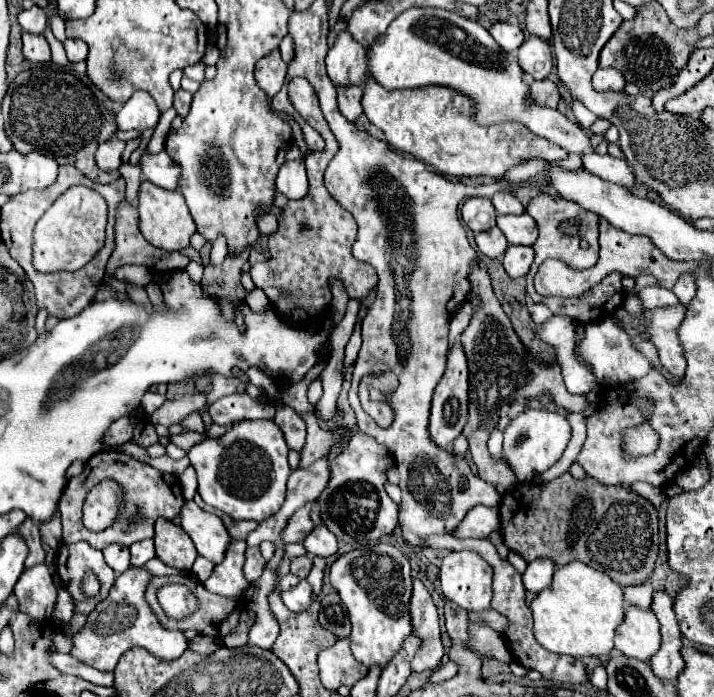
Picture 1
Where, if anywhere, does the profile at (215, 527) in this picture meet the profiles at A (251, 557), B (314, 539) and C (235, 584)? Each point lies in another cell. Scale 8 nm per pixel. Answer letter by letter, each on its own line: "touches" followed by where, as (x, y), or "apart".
A: apart
B: apart
C: touches (224, 553)

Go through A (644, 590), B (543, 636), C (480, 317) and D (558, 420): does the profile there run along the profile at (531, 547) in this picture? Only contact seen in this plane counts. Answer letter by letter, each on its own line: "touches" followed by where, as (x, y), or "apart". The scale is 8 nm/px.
A: touches (637, 583)
B: touches (582, 563)
C: touches (509, 491)
D: touches (524, 483)

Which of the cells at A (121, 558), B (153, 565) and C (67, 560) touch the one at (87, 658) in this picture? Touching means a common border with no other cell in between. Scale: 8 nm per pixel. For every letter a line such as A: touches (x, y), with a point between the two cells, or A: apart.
A: touches (124, 570)
B: touches (145, 570)
C: touches (106, 596)

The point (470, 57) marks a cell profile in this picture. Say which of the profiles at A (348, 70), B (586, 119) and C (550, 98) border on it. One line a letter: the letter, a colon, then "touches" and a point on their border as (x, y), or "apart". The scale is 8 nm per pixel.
A: touches (365, 61)
B: touches (579, 125)
C: touches (543, 105)

